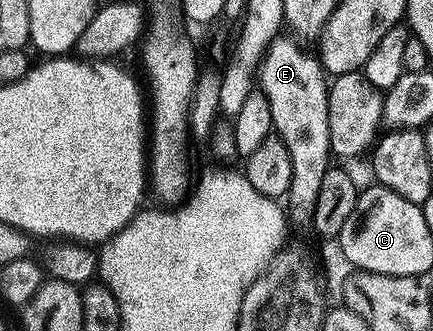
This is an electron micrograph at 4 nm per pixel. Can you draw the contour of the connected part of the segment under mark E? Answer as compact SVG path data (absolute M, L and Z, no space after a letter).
M278 36L267 47L256 73L260 93L271 108L276 137L287 144L291 152L291 188L287 195L287 214L297 222L308 223L313 216L315 199L323 176L331 168L327 96L329 82L320 57L308 54L296 37Z

